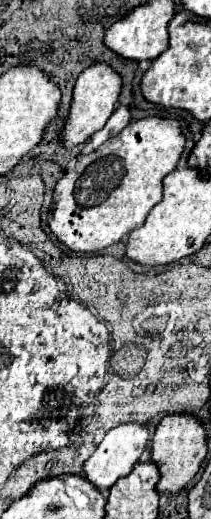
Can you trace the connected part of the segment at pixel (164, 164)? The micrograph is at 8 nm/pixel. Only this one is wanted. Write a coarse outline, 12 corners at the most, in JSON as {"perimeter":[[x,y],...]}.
{"perimeter":[[130,122],[54,188],[52,234],[98,252],[142,226],[186,138]]}

